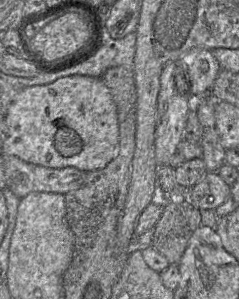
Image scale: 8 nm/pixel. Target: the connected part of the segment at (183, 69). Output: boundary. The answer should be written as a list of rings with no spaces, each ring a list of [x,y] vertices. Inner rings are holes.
[[[191,49],[183,54],[176,63],[175,74],[179,73],[179,79],[187,79],[186,73],[188,75],[189,97],[208,95],[221,70],[211,50],[207,49]]]

